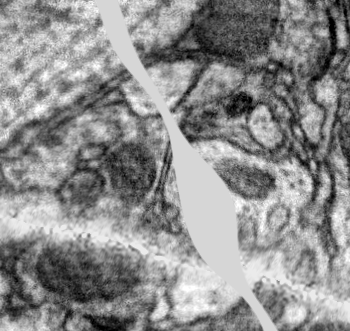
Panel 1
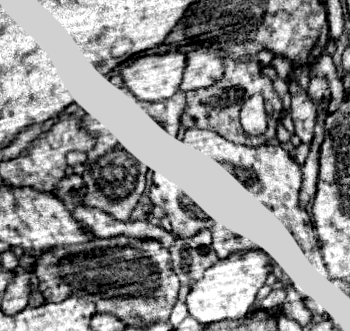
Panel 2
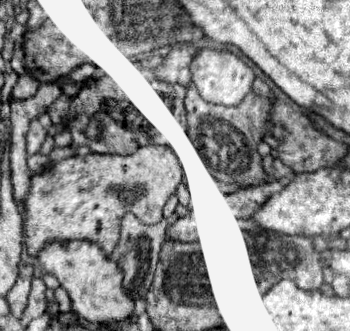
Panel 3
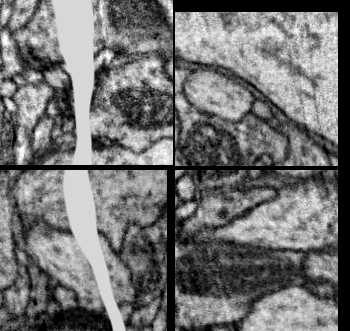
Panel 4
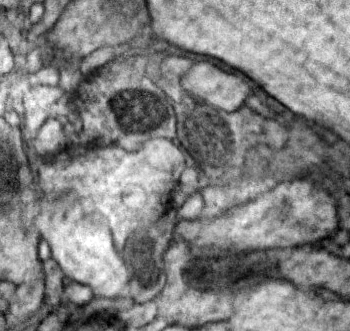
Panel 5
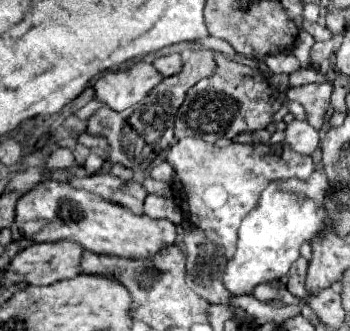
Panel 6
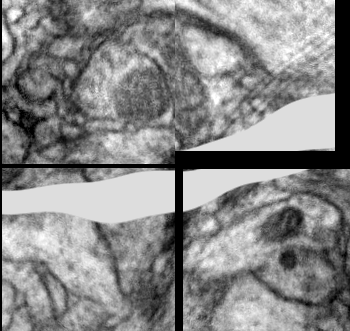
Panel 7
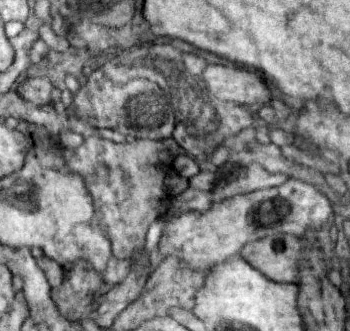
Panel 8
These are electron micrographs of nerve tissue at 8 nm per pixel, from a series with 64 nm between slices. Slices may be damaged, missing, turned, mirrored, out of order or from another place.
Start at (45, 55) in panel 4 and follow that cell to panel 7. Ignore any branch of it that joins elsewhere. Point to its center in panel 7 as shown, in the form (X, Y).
(111, 14)

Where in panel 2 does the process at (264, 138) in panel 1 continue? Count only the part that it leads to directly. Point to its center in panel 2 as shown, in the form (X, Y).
(253, 120)

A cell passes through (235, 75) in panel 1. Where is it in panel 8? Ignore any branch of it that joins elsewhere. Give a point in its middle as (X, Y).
(196, 64)

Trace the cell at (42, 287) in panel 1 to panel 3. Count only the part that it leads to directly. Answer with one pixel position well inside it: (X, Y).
(193, 289)

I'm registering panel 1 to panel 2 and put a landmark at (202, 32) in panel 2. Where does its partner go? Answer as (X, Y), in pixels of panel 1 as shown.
(217, 37)

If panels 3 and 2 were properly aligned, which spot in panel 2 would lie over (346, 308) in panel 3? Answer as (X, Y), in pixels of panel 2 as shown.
(11, 318)

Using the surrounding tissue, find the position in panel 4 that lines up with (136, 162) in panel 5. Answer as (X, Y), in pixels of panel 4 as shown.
(142, 160)

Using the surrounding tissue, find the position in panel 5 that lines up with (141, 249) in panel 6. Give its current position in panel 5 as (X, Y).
(208, 249)

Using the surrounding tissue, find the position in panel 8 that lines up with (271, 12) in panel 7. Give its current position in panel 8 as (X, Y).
(289, 41)

